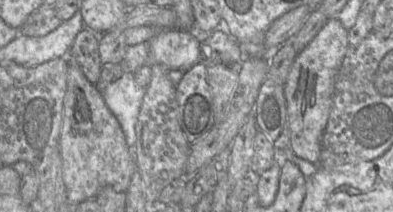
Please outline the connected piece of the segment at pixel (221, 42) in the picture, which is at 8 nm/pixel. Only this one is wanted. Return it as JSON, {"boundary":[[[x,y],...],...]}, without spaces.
{"boundary":[[[215,29],[210,34],[203,34],[198,36],[200,40],[201,61],[205,63],[221,62],[226,66],[240,71],[242,69],[244,60],[249,56],[244,56],[238,42],[227,32],[221,29]]]}

